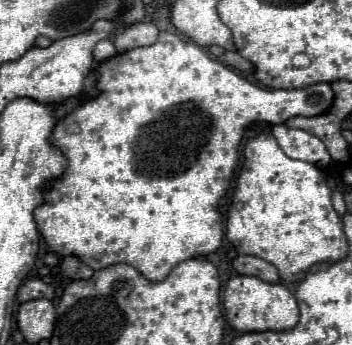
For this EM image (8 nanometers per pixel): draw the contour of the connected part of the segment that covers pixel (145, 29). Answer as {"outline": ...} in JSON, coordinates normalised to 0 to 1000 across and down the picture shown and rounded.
{"outline":[[[381,67],[324,101],[330,148],[364,148],[381,136],[415,136],[438,130],[449,113],[449,78],[438,67]]]}

